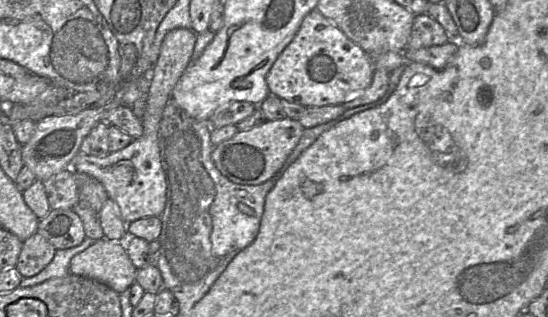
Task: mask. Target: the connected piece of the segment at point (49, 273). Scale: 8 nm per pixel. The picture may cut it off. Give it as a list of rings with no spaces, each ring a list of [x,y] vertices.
[[[85,237],[83,242],[78,246],[56,250],[52,261],[43,270],[32,277],[22,278],[19,284],[20,287],[31,287],[52,278],[61,278],[69,275],[69,265],[72,257],[84,251],[96,241],[97,240]]]

